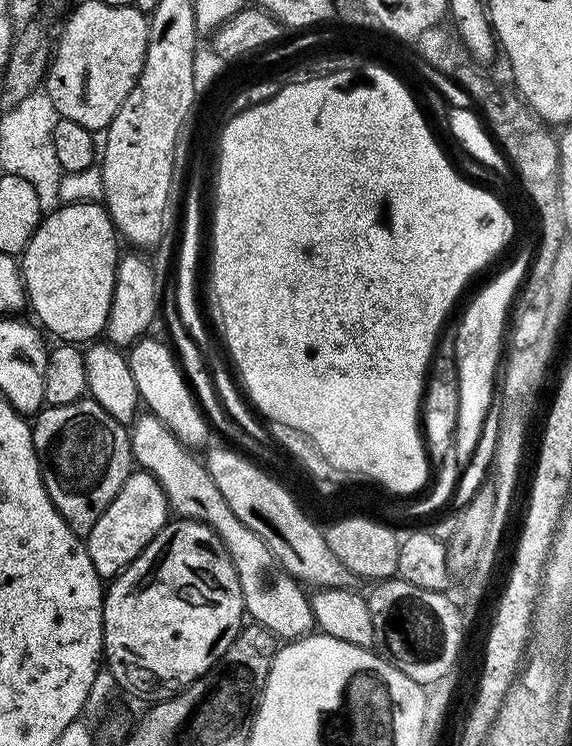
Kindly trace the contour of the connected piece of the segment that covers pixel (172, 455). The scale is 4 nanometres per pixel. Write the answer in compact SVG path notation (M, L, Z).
M151 414L137 415L130 425L130 439L133 461L160 483L169 509L177 517L210 526L224 543L242 586L245 613L281 641L291 642L309 635L314 628L309 593L284 571L270 546L266 546L266 542L262 542L262 538L258 538L258 534L254 534L254 530L230 510L226 498L222 498L222 490L214 486L214 478L210 478L205 461L201 457L199 460L192 453L195 451L189 450L158 417Z

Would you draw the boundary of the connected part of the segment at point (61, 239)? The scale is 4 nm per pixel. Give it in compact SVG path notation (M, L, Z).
M74 203L57 207L37 223L26 250L19 257L20 273L24 275L24 290L28 294L27 307L37 316L39 327L45 333L53 332L60 342L77 346L87 345L101 335L110 314L116 277L116 240L118 233L103 203Z

